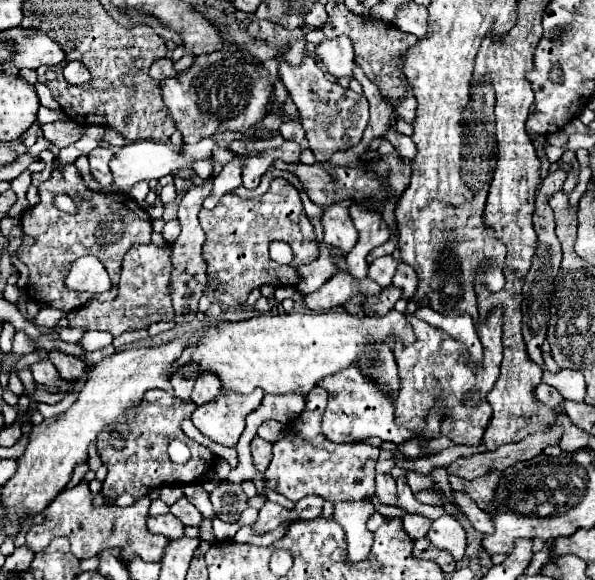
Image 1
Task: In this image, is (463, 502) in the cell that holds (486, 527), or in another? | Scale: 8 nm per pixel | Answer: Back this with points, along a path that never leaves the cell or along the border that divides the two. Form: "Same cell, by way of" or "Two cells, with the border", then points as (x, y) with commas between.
Same cell, by way of (484, 522)

